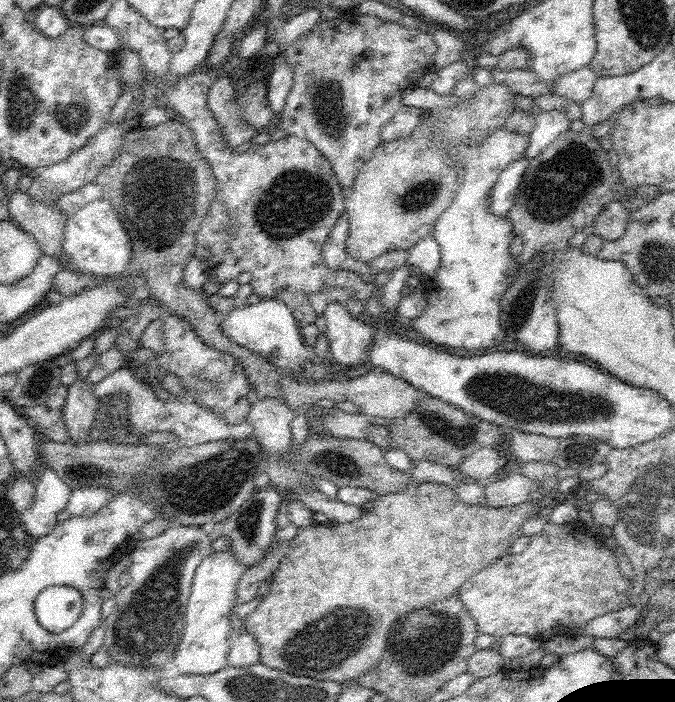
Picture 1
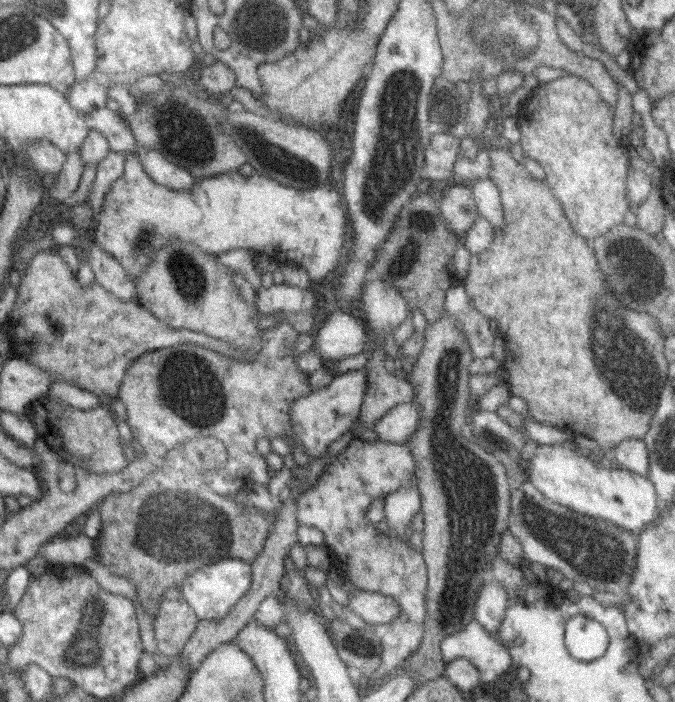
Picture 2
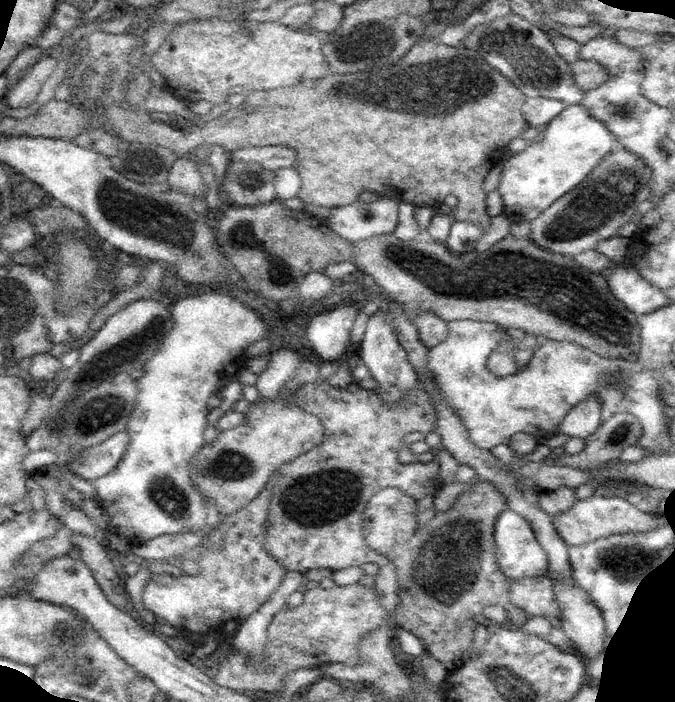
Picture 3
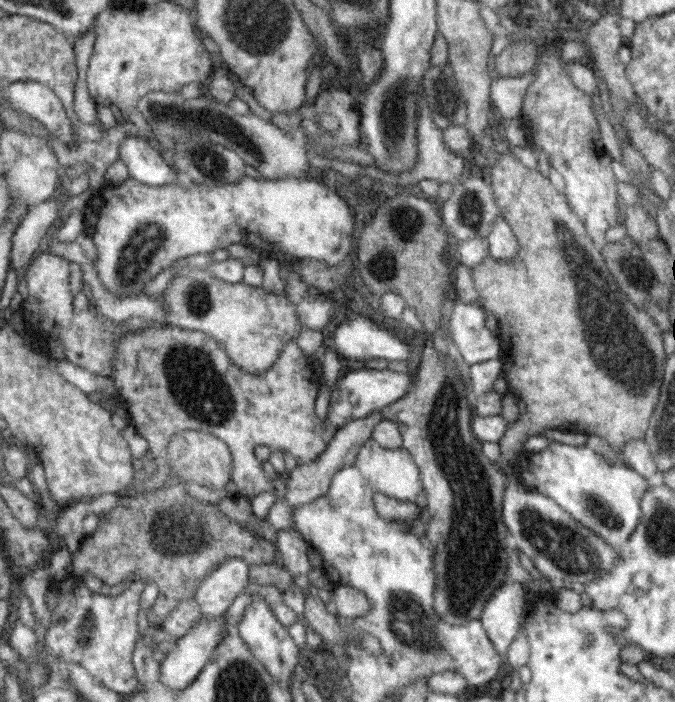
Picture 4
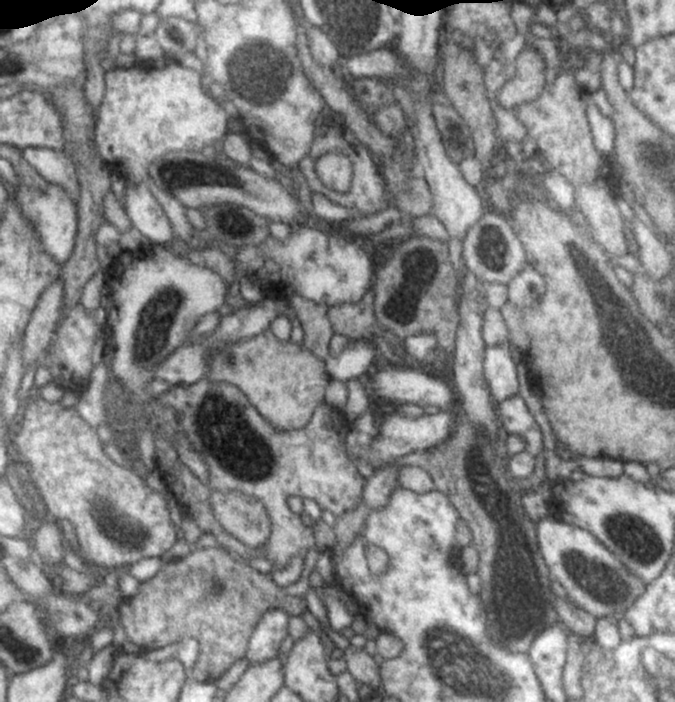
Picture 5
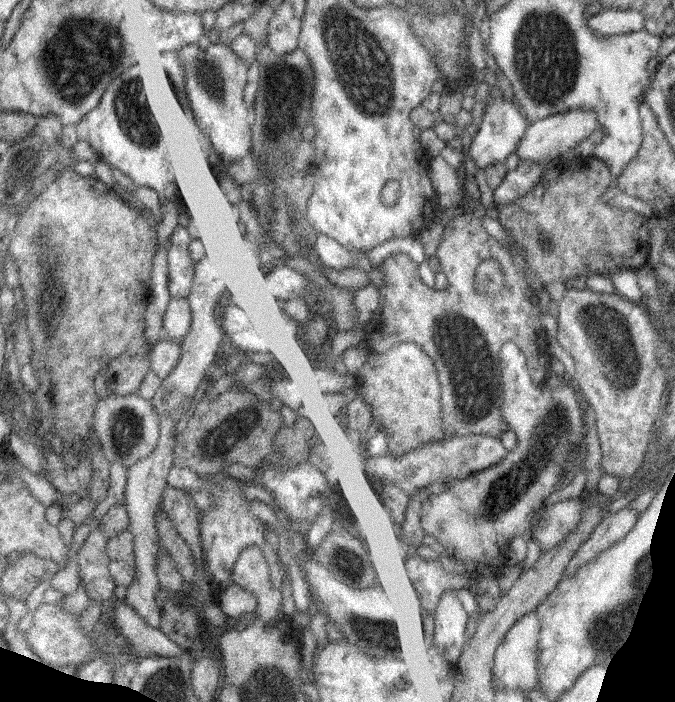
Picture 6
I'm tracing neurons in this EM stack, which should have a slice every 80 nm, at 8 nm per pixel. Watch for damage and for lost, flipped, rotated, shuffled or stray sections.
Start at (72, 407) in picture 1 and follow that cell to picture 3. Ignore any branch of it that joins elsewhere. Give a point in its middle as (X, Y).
(580, 422)

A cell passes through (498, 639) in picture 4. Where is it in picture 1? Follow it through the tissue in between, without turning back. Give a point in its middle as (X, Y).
(83, 503)

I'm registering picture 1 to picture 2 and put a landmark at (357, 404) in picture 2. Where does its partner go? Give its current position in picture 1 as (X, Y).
(285, 372)

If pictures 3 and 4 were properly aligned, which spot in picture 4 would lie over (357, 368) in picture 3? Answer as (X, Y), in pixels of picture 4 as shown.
(328, 375)

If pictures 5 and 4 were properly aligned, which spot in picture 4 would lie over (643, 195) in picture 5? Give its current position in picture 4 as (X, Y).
(628, 168)

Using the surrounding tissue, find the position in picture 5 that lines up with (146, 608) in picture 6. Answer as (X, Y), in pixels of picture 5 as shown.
(406, 94)

